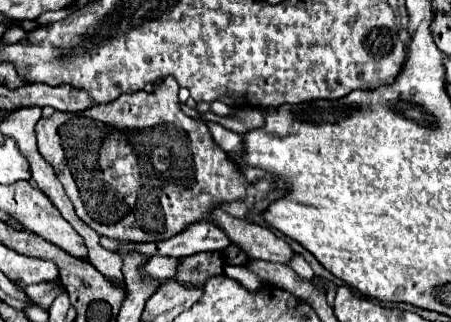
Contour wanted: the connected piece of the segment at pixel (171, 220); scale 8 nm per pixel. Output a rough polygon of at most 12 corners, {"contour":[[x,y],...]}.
{"contour":[[169,76],[37,122],[99,236],[161,242],[245,198]]}

